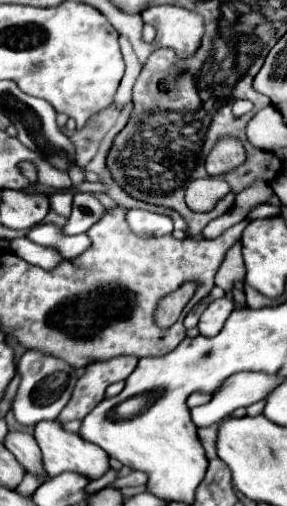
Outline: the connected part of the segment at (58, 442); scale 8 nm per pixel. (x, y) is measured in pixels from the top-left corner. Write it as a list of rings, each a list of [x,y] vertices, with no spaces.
[[[39,422],[35,426],[35,440],[43,452],[43,466],[47,470],[49,476],[59,476],[63,472],[77,472],[89,480],[97,480],[101,478],[107,470],[109,470],[109,458],[105,454],[105,450],[101,450],[95,444],[89,444],[85,440],[81,440],[77,434],[65,432],[61,428],[59,422]]]

